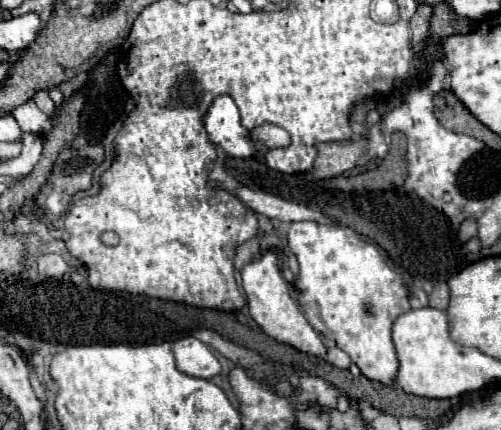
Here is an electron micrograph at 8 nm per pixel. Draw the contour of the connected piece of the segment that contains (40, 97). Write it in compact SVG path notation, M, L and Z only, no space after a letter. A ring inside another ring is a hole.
M39 91L39 93L33 97L33 101L35 101L37 107L39 107L43 113L47 113L49 117L55 117L55 115L57 115L57 105L55 105L53 99L49 97L49 93Z

